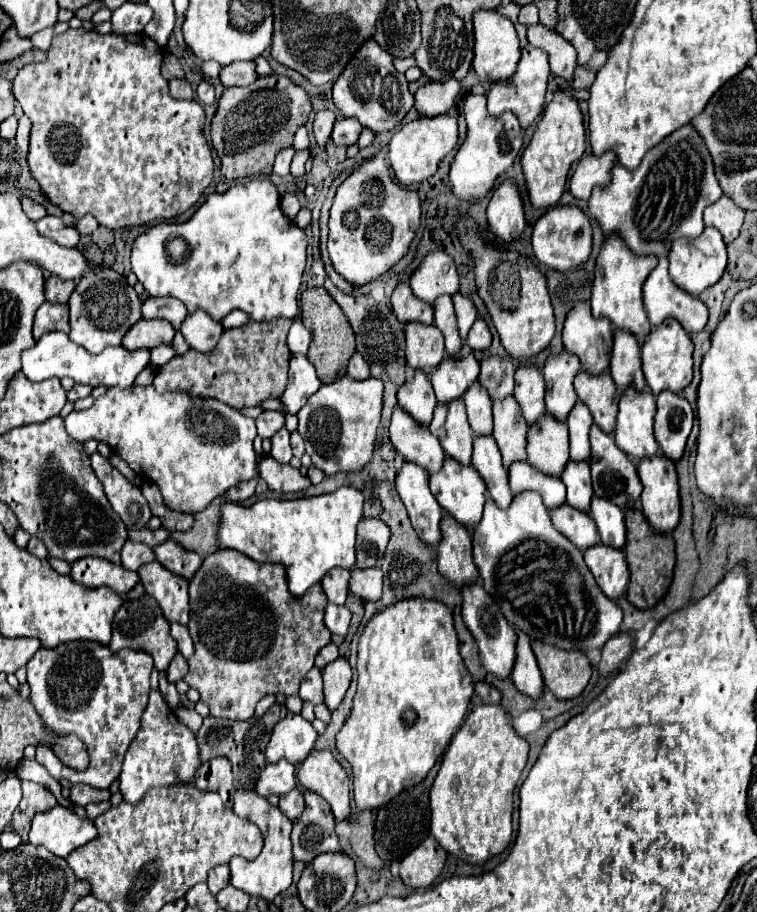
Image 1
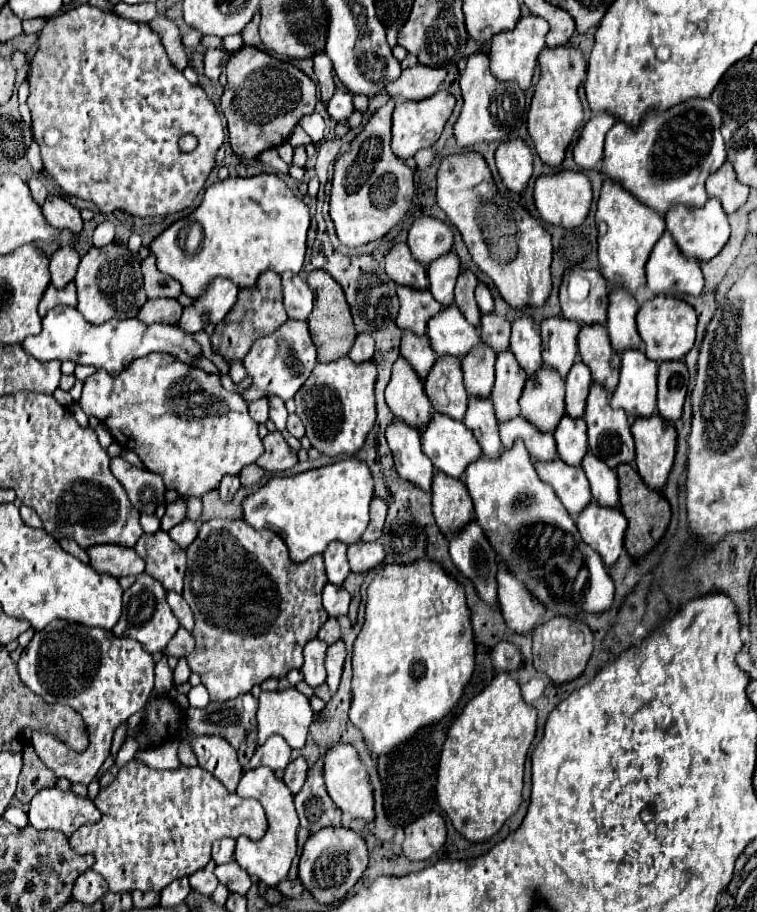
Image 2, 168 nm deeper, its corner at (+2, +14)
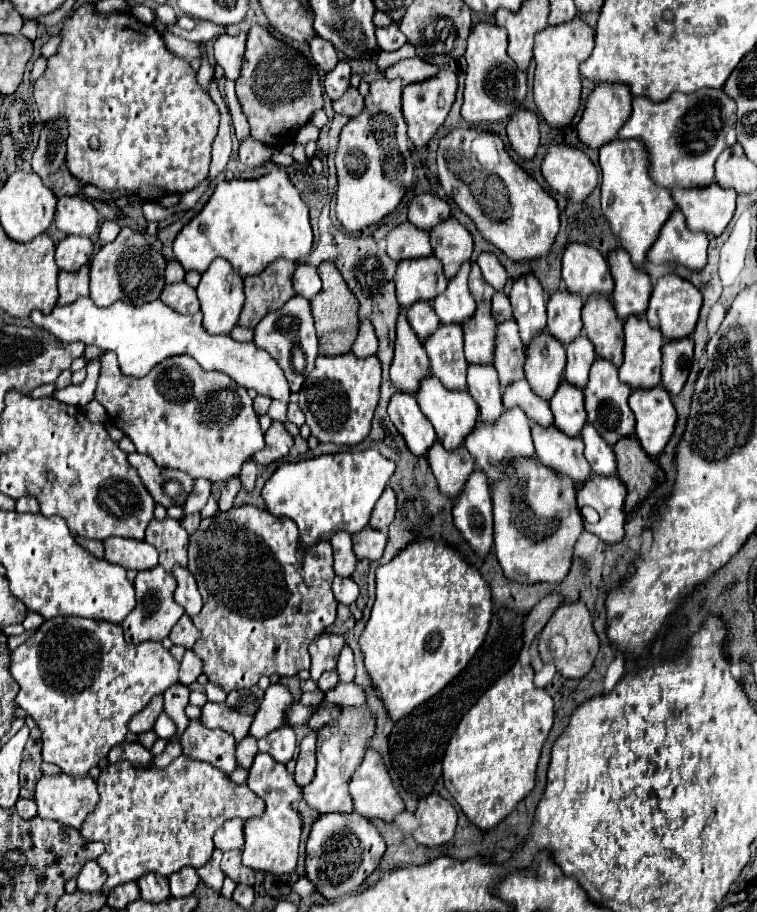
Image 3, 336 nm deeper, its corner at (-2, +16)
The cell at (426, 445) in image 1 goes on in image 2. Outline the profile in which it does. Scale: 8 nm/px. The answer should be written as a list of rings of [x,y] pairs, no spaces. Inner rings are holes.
[[[397,358],[391,380],[385,388],[385,400],[395,418],[405,420],[411,426],[417,426],[423,432],[423,426],[431,418],[431,402],[425,394],[423,380],[411,370],[411,364],[405,358]]]

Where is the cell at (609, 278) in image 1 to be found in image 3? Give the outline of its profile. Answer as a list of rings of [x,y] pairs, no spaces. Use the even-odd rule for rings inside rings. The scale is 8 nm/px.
[[[613,140],[599,150],[601,166],[601,210],[619,246],[629,252],[635,268],[643,268],[649,248],[659,238],[663,224],[675,210],[671,192],[653,184],[647,176],[647,150],[637,140]]]

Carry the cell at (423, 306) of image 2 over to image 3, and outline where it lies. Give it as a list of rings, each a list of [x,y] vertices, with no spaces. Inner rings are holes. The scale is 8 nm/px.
[[[413,260],[411,264],[397,264],[395,274],[397,302],[401,308],[411,308],[415,302],[433,302],[445,292],[447,280],[439,268],[439,260]]]

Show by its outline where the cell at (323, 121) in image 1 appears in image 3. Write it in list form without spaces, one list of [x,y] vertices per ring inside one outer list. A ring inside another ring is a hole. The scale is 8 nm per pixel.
[[[315,36],[315,40],[311,40],[309,46],[311,46],[311,56],[313,56],[313,60],[315,60],[325,72],[331,72],[331,70],[337,66],[339,56],[337,56],[335,48],[331,48],[331,44],[327,44],[327,40]]]

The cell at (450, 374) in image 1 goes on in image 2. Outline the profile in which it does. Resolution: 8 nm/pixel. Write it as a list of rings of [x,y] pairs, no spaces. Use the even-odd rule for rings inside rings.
[[[455,304],[441,308],[439,314],[431,318],[427,324],[427,336],[431,338],[435,356],[451,354],[457,358],[463,358],[481,340],[477,328],[465,320]]]

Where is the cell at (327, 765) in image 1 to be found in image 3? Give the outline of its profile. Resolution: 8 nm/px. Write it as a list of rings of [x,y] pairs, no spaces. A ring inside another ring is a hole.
[[[371,748],[365,752],[361,764],[351,776],[349,794],[355,812],[369,820],[381,818],[391,822],[399,812],[403,812],[403,800],[399,800],[381,756]]]

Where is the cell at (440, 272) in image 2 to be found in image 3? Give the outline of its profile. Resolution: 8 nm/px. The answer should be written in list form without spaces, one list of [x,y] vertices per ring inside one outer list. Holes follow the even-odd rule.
[[[455,218],[431,230],[431,246],[447,280],[451,280],[459,268],[471,260],[473,252],[471,234]]]

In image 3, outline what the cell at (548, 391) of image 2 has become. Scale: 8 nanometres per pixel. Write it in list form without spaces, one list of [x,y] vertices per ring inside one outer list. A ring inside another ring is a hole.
[[[547,330],[531,348],[527,348],[527,360],[525,360],[525,380],[531,384],[531,390],[543,398],[551,400],[551,396],[557,392],[557,388],[563,382],[565,372],[565,348],[559,344],[559,340],[551,340],[547,336]]]

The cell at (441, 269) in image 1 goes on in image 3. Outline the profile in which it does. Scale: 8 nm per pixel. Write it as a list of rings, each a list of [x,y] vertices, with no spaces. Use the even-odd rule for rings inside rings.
[[[419,194],[413,198],[409,206],[409,222],[419,230],[431,232],[435,226],[449,218],[449,204],[433,194]]]

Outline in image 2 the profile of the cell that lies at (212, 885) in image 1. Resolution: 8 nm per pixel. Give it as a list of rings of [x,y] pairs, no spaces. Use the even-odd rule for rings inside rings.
[[[219,838],[219,842],[215,842],[213,846],[213,860],[215,864],[227,864],[233,860],[233,852],[235,852],[235,840],[233,838]]]

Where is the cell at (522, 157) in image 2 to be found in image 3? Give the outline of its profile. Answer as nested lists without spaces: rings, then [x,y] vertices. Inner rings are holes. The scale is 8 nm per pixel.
[[[519,110],[507,122],[511,150],[523,160],[531,160],[539,148],[539,118],[535,112]]]

